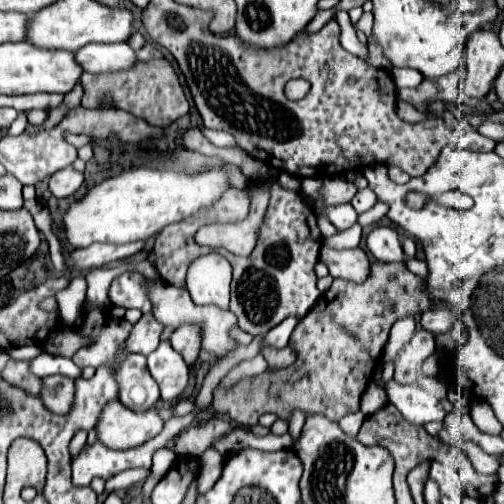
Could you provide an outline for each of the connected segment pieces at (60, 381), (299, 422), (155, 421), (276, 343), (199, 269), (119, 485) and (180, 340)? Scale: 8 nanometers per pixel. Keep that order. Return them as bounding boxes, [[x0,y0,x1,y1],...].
[[40,376,76,414],[288,412,304,442],[96,400,164,448],[262,314,300,348],[186,252,232,310],[106,469,150,492],[172,324,202,364]]

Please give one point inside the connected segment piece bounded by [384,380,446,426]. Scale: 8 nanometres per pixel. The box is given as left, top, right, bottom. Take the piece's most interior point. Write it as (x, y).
(419, 407)

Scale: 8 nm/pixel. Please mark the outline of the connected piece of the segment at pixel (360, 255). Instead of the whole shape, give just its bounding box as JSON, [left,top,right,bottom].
[320,246,368,280]

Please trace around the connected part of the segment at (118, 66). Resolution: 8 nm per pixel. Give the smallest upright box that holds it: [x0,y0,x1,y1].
[76,44,138,74]

